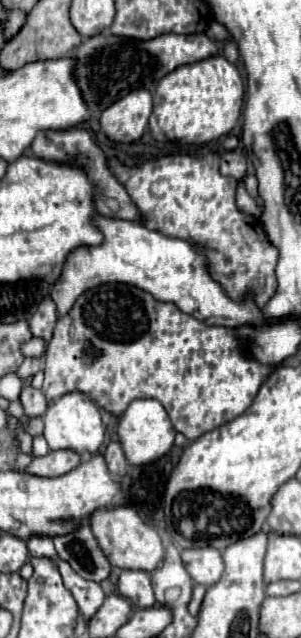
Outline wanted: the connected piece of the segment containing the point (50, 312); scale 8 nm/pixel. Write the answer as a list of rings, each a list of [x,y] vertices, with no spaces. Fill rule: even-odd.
[[[45,297],[37,309],[37,313],[31,317],[29,321],[29,329],[33,333],[33,337],[43,339],[45,343],[49,343],[51,335],[53,335],[53,327],[57,321],[57,311],[55,311],[55,303],[51,301],[51,297]]]

